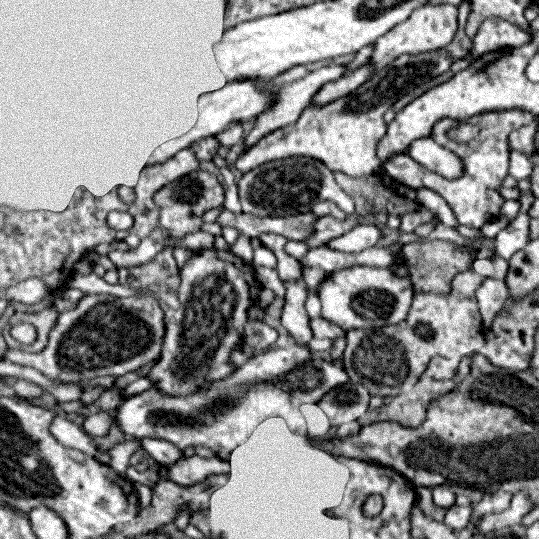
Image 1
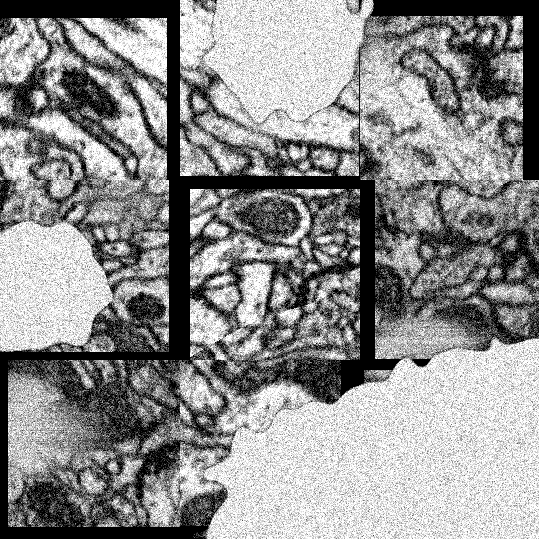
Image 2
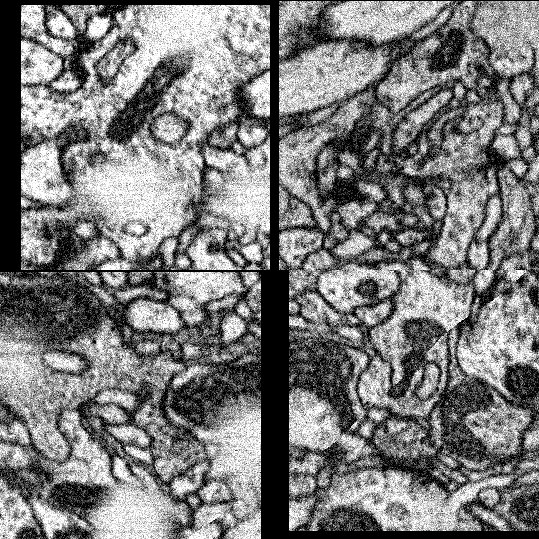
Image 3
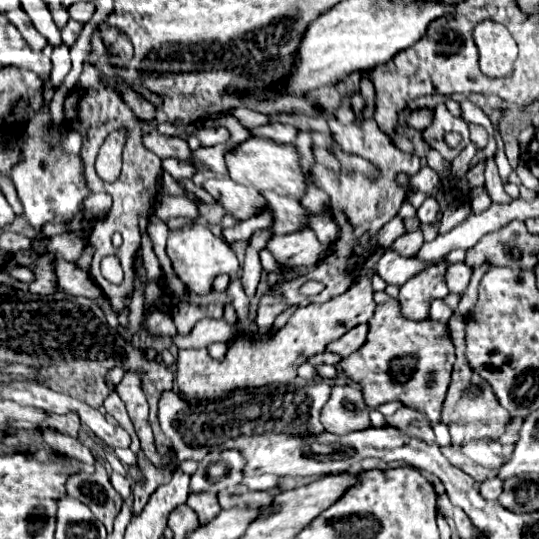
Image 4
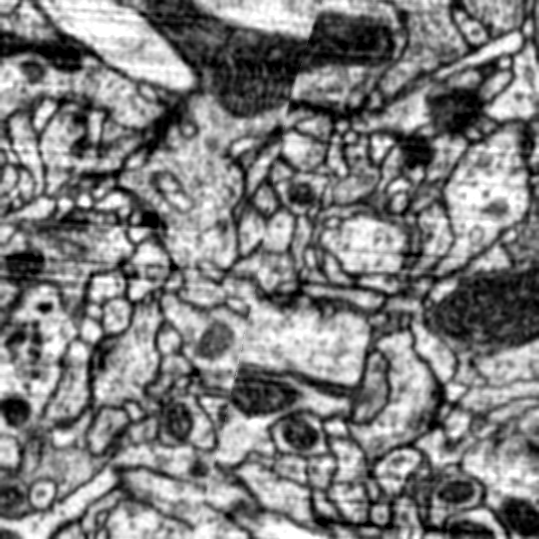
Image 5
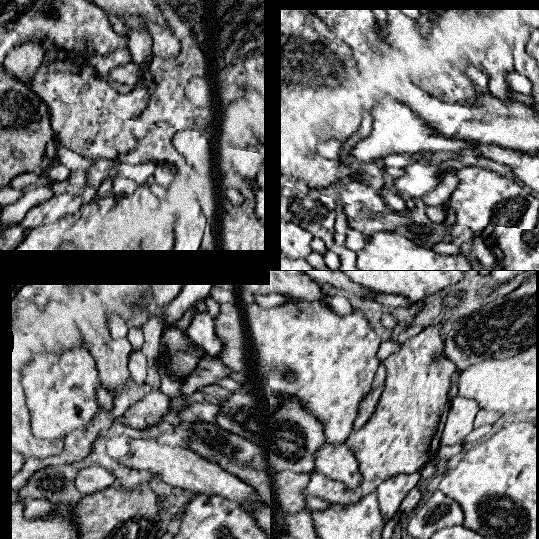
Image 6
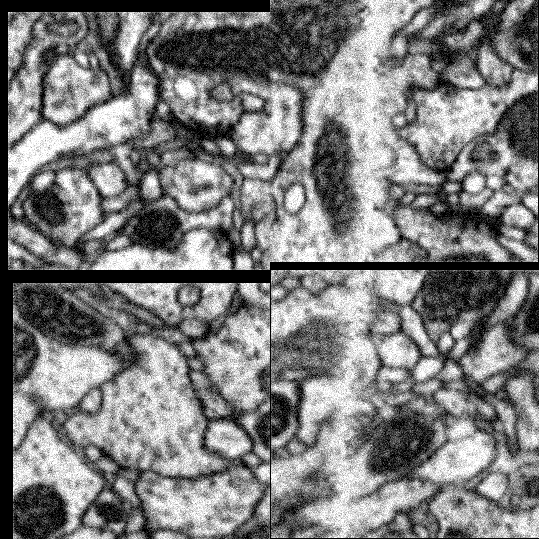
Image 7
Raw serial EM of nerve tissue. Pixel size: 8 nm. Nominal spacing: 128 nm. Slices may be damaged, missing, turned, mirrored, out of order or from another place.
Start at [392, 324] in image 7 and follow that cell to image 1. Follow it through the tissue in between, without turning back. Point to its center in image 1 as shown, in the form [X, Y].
[322, 329]

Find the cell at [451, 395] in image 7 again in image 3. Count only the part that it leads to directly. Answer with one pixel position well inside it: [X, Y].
[398, 439]

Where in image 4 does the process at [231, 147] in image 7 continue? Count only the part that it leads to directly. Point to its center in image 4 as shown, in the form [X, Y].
[269, 166]

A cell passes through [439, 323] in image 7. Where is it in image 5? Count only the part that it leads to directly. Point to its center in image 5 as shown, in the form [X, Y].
[25, 260]

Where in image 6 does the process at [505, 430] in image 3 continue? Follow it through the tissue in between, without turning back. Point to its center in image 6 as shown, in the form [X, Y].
[112, 357]

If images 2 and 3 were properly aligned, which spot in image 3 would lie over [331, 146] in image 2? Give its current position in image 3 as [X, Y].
[221, 132]

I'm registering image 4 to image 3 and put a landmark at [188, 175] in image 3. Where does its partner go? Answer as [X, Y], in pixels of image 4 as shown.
[152, 174]

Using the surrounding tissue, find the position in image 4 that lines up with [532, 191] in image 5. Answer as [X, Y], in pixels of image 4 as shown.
[29, 213]

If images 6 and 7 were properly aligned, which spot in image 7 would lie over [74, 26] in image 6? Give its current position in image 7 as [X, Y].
[458, 57]

